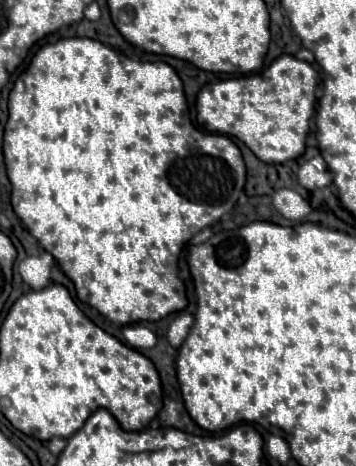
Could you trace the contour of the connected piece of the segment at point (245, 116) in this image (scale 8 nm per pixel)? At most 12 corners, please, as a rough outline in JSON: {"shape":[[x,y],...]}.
{"shape":[[268,69],[202,87],[196,121],[260,161],[304,153],[316,71]]}

